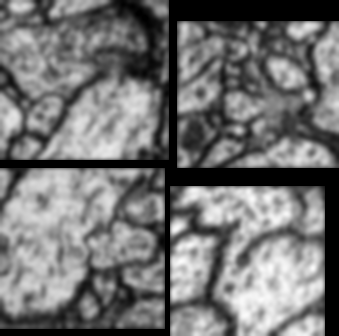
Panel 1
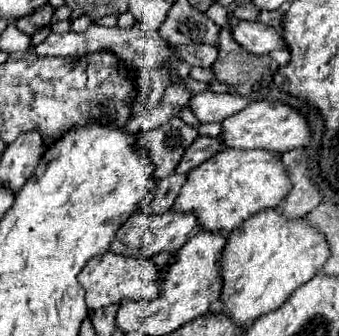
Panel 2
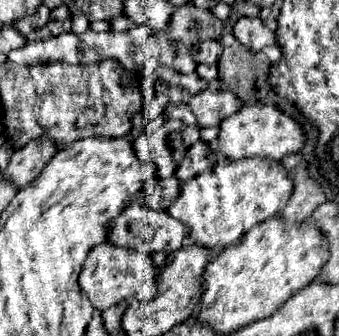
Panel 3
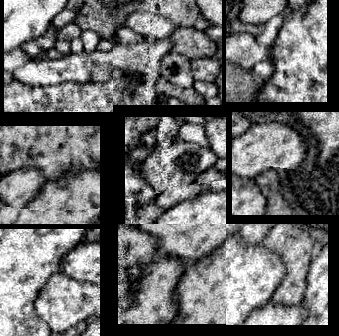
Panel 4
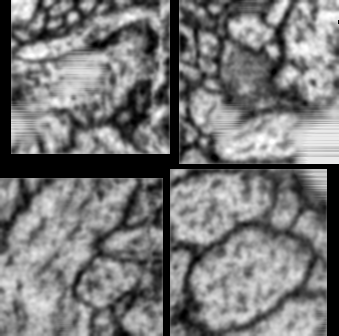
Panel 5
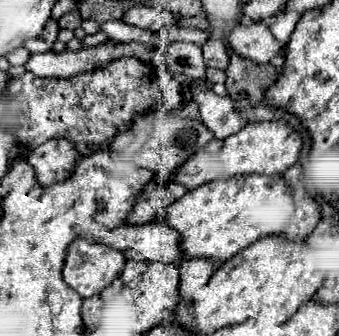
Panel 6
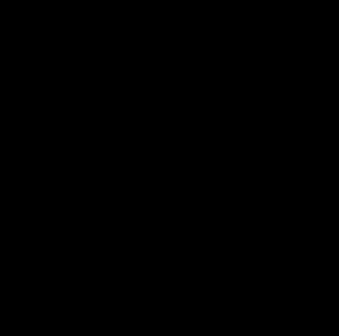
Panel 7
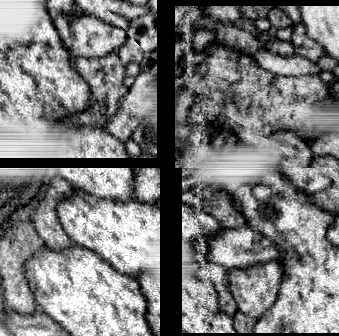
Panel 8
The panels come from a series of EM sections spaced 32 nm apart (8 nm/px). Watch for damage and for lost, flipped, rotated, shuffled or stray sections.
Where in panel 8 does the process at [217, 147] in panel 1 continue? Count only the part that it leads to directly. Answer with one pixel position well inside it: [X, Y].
[150, 185]

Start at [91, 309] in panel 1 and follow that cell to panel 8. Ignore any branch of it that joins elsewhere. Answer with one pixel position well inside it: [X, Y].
[245, 327]

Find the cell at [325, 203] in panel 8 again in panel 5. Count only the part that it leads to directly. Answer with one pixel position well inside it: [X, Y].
[0, 206]

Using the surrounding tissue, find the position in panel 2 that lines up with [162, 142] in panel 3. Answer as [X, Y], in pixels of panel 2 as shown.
[160, 139]

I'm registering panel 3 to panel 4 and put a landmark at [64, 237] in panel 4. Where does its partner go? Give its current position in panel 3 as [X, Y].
[103, 204]

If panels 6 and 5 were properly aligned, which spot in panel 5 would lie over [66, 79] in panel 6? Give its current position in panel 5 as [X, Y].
[61, 60]

